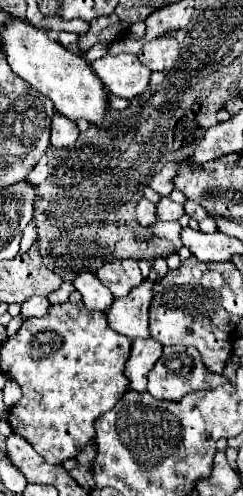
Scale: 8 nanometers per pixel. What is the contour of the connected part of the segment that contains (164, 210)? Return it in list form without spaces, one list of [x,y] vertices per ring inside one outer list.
[[[160,198],[160,202],[156,204],[156,220],[178,220],[184,214],[184,208],[176,202],[172,202],[170,198]]]

